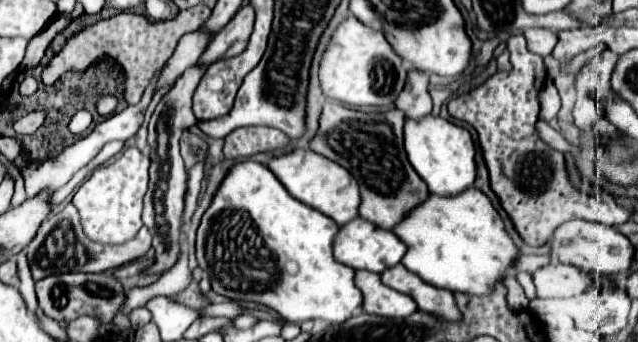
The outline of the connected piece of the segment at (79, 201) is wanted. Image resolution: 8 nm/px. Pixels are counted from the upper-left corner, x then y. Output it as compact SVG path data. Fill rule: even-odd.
M129 147L111 165L99 167L73 195L73 205L81 215L81 225L91 241L119 245L133 239L141 227L143 197L149 183L149 165L139 163L139 149Z

